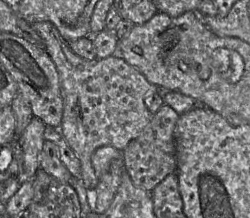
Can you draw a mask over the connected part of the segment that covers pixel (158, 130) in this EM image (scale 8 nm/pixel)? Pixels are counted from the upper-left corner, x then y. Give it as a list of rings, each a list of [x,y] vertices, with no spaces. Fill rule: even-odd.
[[[164,103],[139,137],[123,150],[125,170],[135,186],[151,192],[169,174],[176,172],[174,130],[179,116],[172,107]]]

